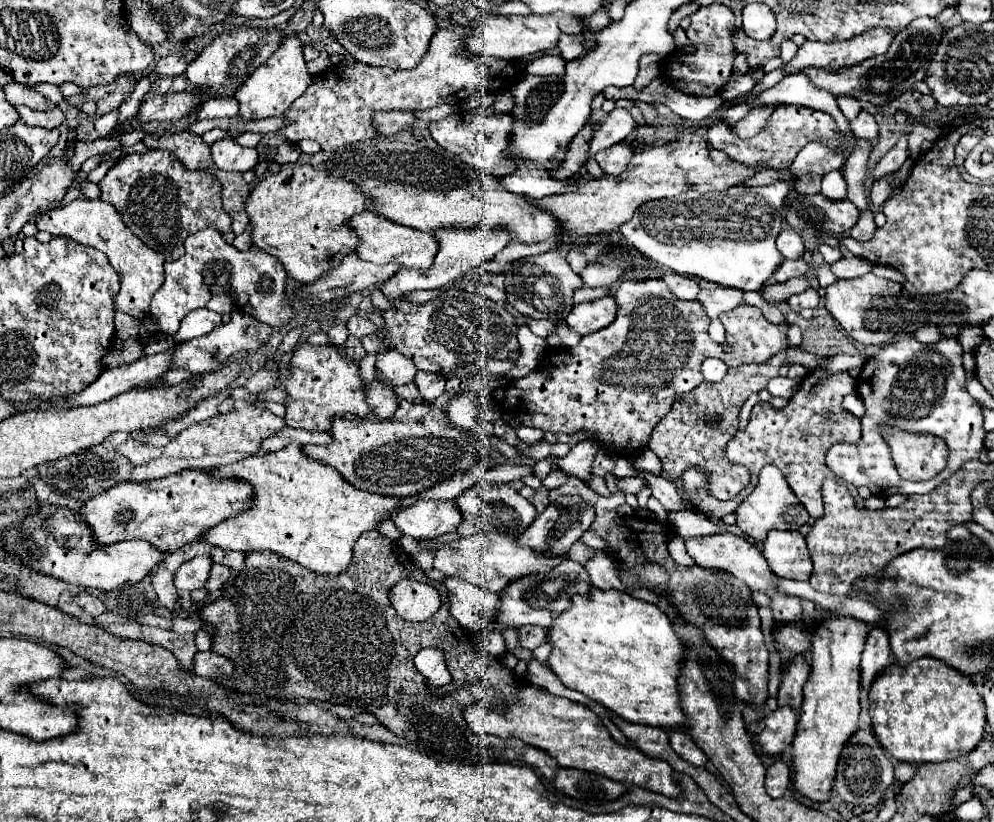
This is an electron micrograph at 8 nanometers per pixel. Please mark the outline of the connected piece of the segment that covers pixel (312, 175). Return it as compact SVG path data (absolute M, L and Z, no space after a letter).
M305 163L295 167L283 167L279 173L267 173L251 191L245 203L249 221L253 225L253 245L275 255L283 263L285 271L301 285L311 285L355 251L355 245L359 245L359 235L347 225L347 221L353 215L367 211L375 203L371 199L373 197L363 193L357 183L333 175L333 171L325 165Z

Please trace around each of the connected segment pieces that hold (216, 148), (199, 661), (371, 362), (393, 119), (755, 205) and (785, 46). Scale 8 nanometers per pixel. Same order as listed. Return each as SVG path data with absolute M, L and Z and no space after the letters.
M229 139L215 141L211 145L211 153L213 153L213 161L215 161L217 169L221 169L221 171L245 173L245 171L251 171L259 161L255 149L241 147Z
M213 651L197 653L195 655L195 669L199 677L235 677L235 665L233 661L227 661L227 657L217 655Z
M369 355L361 361L361 375L365 377L365 383L371 383L375 377L375 359L371 359Z
M389 111L389 113L375 113L375 127L381 129L383 135L395 135L409 125L413 125L415 113L413 111Z
M773 183L767 187L747 187L735 185L727 191L685 191L685 195L673 199L657 199L641 205L633 219L619 227L627 245L639 253L653 259L653 263L673 269L675 273L693 275L699 279L715 281L725 287L735 287L743 291L759 289L771 273L779 267L783 257L775 247L775 237L781 231L781 207L785 199L785 183Z
M785 40L780 46L780 57L784 64L787 64L793 59L798 51L797 45L792 40Z

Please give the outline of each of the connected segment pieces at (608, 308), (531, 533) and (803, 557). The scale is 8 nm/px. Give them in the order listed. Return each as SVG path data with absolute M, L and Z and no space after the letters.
M607 295L603 299L595 299L585 305L573 307L573 311L567 315L565 323L569 325L569 329L577 331L579 335L589 335L593 331L599 331L599 329L611 325L615 315L617 315L615 299Z
M559 497L559 501L549 503L549 507L537 517L537 521L519 535L519 545L527 547L535 553L539 553L545 559L563 559L571 545L589 529L591 521L595 519L595 511L585 501L579 501L579 497Z
M773 529L763 541L763 557L771 571L785 579L807 581L813 571L805 537L799 531Z

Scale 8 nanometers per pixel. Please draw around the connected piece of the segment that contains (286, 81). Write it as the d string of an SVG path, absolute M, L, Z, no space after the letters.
M285 37L283 45L259 67L255 73L237 89L235 97L239 99L241 91L241 103L239 111L245 119L261 119L261 117L281 117L291 103L305 93L305 89L311 85L313 77L307 71L305 59L303 59L303 45L297 37Z

